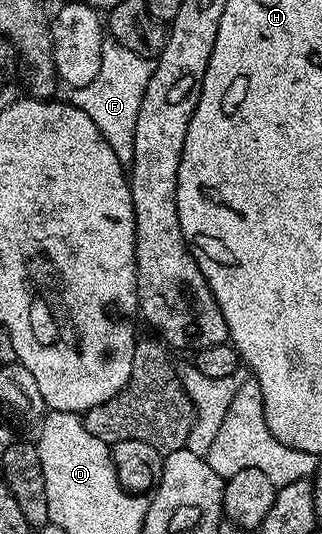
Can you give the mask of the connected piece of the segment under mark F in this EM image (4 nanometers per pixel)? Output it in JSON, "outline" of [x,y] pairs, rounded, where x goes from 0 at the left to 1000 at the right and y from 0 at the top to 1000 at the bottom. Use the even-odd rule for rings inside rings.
{"outline":[[[345,71],[317,79],[317,114],[307,139],[289,154],[220,172],[220,193],[258,206],[295,228],[370,303],[401,311],[419,288],[419,228],[432,228],[432,199],[444,199],[444,176],[457,176],[457,154],[469,154],[475,120],[460,105],[422,105],[394,86],[370,86]]]}

